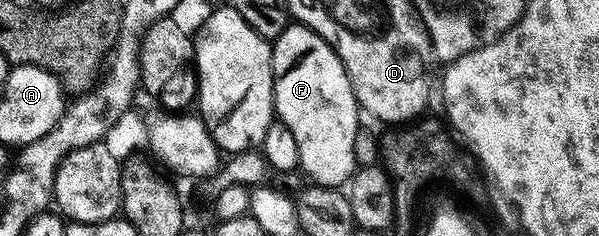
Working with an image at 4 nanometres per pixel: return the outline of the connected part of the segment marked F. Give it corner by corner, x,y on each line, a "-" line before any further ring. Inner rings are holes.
289,24
272,45
272,99
279,121
294,131
303,176
320,186
343,186
356,172
354,135
362,126
350,79
335,49
314,30

